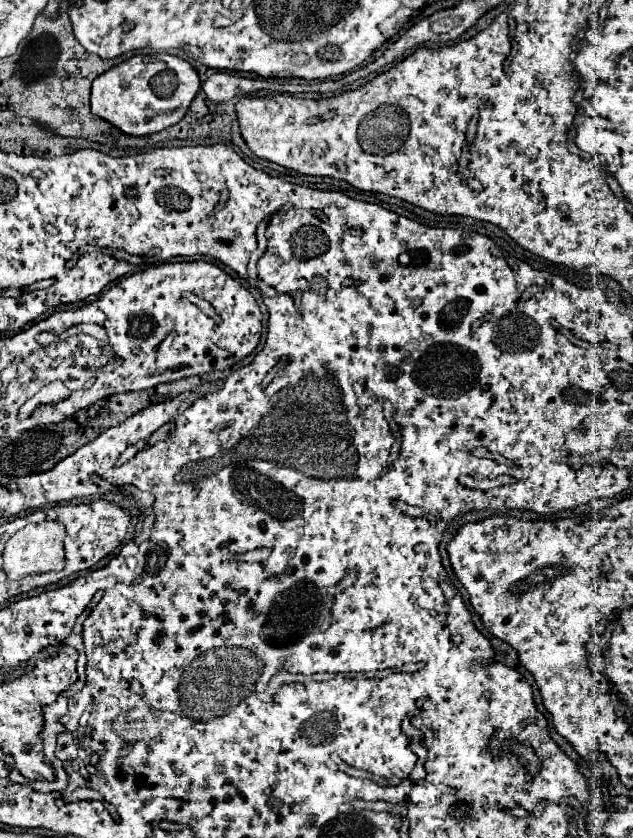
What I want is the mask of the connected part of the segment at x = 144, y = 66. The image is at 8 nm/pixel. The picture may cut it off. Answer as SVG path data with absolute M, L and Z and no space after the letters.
M138 54L92 82L90 104L92 114L114 124L124 134L146 136L180 122L198 90L200 78L186 60L170 54Z

